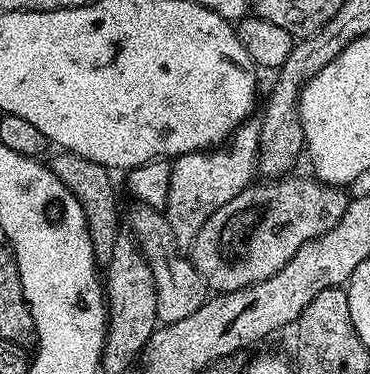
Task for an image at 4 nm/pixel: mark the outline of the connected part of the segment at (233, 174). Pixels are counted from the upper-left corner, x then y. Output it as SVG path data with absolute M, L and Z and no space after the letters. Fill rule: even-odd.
M246 120L237 127L228 143L229 150L226 148L210 148L208 150L196 150L190 154L180 154L179 157L172 159L171 162L171 188L167 188L167 204L164 208L167 224L171 224L171 236L175 236L177 245L182 248L192 247L195 236L227 204L227 200L235 200L239 192L243 192L247 187L254 185L258 177L257 171L257 149L260 148L261 127L256 121Z

